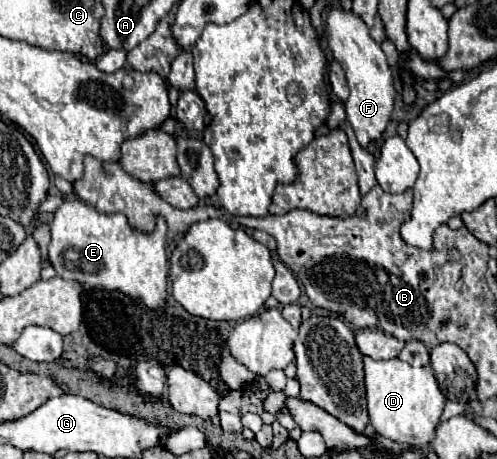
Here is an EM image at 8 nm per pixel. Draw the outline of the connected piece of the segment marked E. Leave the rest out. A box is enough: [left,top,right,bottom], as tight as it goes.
[49,198,167,310]

